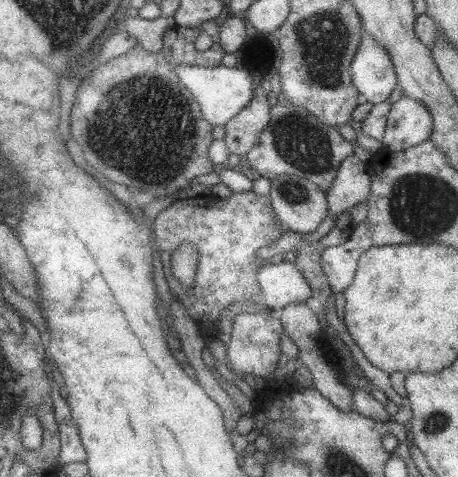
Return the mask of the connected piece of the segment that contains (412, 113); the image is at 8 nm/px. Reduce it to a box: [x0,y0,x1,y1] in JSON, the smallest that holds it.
[382,96,433,152]

